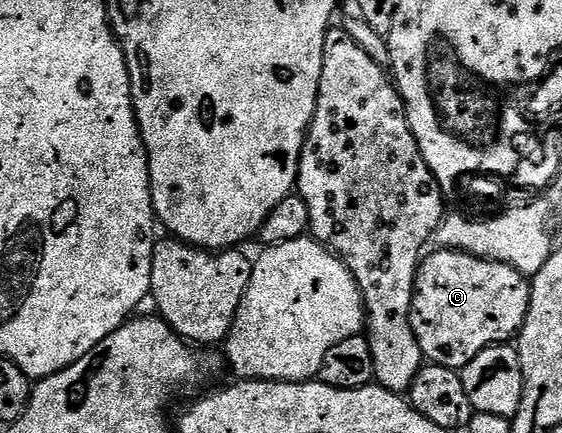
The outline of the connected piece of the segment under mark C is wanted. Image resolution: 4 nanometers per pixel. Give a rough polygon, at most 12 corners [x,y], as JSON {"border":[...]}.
{"border":[[454,248],[423,255],[410,325],[461,370],[513,341],[530,280]]}

